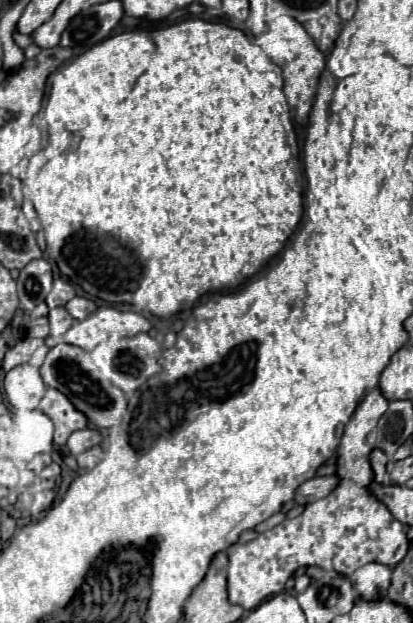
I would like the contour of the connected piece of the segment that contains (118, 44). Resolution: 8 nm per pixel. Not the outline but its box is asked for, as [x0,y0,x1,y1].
[25,18,303,320]

